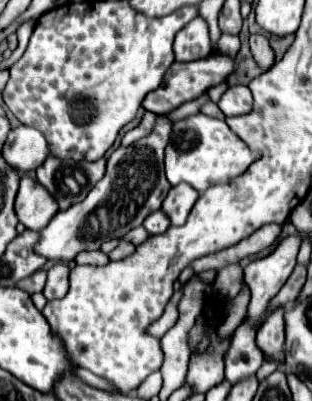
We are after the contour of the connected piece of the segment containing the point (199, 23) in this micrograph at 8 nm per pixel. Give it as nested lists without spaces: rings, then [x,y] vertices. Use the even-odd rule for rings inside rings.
[[[198,16],[186,28],[182,28],[174,40],[176,62],[192,62],[206,58],[212,52],[208,24]]]

